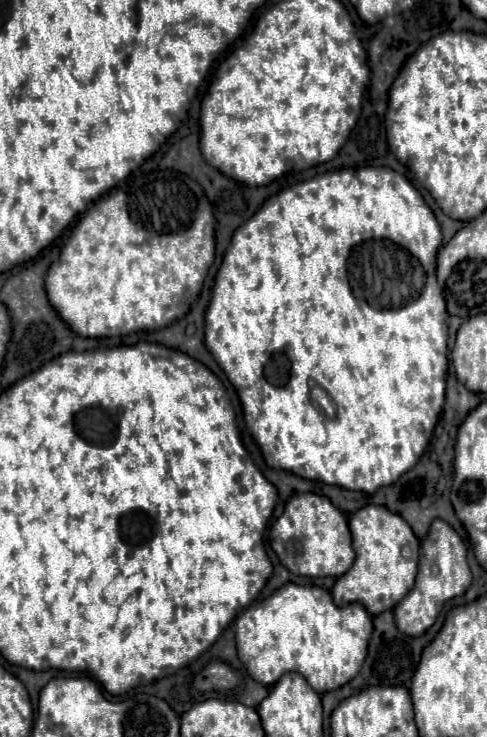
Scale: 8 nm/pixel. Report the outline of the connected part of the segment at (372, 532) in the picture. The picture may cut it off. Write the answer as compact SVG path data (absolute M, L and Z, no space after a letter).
M365 506L361 510L357 510L351 518L349 518L349 528L351 528L351 536L353 536L353 550L357 554L355 564L351 566L351 570L347 574L343 574L335 586L333 586L333 600L337 606L345 606L351 602L359 602L367 608L369 616L377 616L385 610L393 610L395 604L413 588L415 584L415 576L417 576L417 560L419 560L419 538L413 534L413 530L409 528L409 524L399 516L389 512L383 506Z

